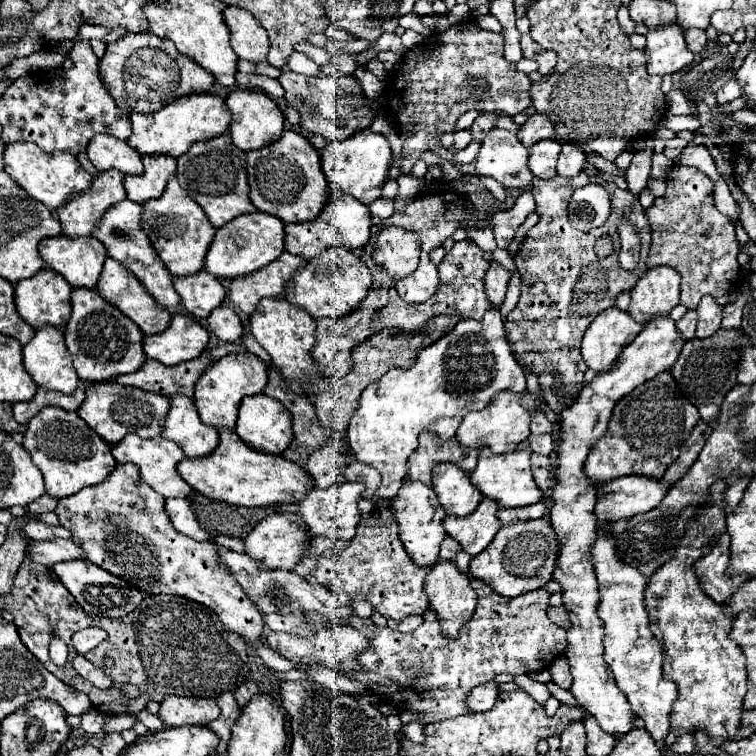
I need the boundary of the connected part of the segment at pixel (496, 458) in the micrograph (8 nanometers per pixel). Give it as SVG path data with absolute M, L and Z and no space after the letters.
M488 447L480 451L478 467L470 473L470 481L486 495L498 501L500 507L524 507L532 505L542 497L542 491L534 485L534 477L530 473L530 455L532 451L528 447L518 447L510 453L494 453Z

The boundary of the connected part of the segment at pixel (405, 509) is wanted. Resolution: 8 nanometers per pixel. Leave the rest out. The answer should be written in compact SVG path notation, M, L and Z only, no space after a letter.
M410 483L410 485L402 485L402 489L398 491L398 495L392 499L392 511L394 517L398 521L398 533L400 533L400 541L404 543L410 559L418 565L418 567L430 567L438 561L438 551L440 551L440 543L442 537L446 535L446 531L442 529L442 519L446 517L436 493L432 487L428 485L418 485L418 483Z

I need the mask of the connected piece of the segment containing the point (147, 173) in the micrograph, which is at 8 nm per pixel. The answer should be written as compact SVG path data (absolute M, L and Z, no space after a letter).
M144 155L144 173L140 177L126 175L124 189L134 203L146 203L162 197L170 177L176 171L176 159L170 155Z

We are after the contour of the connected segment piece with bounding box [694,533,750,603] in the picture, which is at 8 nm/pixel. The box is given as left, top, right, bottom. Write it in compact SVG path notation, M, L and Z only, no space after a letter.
M722 533L710 545L711 550L694 563L694 573L702 585L702 589L716 601L728 601L738 587L750 577L730 577L726 569L730 561L730 536Z

